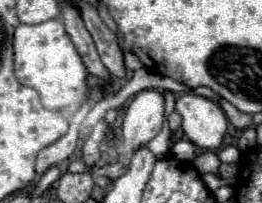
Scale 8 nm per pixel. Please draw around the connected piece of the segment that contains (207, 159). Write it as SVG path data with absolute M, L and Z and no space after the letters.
M214 151L200 153L200 155L194 159L194 167L196 167L198 173L216 173L216 171L218 171L218 165L220 165L220 159L216 157Z

